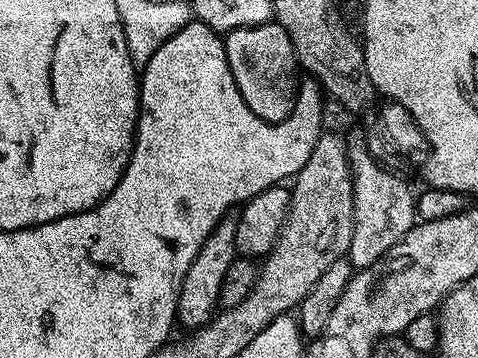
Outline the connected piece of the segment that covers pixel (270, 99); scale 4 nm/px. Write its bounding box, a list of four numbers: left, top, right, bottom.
[224,19,296,123]

